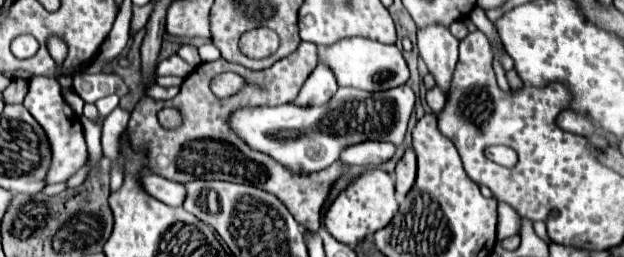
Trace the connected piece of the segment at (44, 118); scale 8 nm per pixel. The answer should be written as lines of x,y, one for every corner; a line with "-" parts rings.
34,76
30,78
30,88
24,98
26,110
36,118
36,122
44,128
50,148
52,148
52,164
46,176
46,184
56,184
56,182
66,182
70,176
74,176
88,160
86,152
86,140
84,140
84,130
80,120
76,120
74,110
66,104
62,98
62,88
58,80
54,78
44,78
44,76

